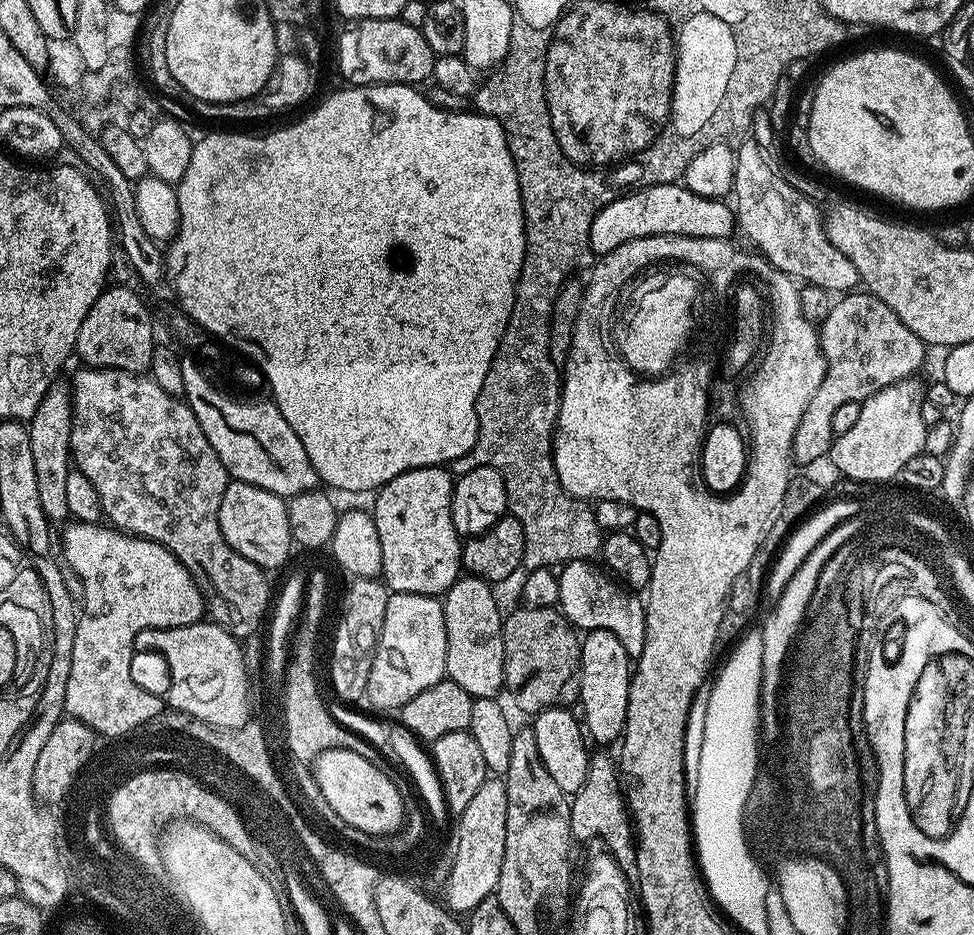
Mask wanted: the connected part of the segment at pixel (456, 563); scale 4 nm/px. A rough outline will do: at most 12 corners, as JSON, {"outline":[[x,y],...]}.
{"outline":[[444,466],[398,474],[370,511],[389,593],[461,575]]}

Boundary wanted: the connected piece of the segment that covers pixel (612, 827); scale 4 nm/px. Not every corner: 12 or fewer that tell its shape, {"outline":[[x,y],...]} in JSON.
{"outline":[[588,761],[571,797],[572,834],[603,846],[639,885],[634,828],[618,764]]}

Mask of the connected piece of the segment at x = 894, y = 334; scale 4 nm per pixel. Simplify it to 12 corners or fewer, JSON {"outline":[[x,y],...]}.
{"outline":[[867,290],[818,331],[826,374],[797,465],[829,455],[834,410],[915,377],[924,341]]}

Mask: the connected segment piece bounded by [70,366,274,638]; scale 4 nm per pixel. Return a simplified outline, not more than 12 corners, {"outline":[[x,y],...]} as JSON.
{"outline":[[84,366],[72,451],[107,523],[170,549],[245,638],[265,569],[218,522],[230,477],[154,379]]}

